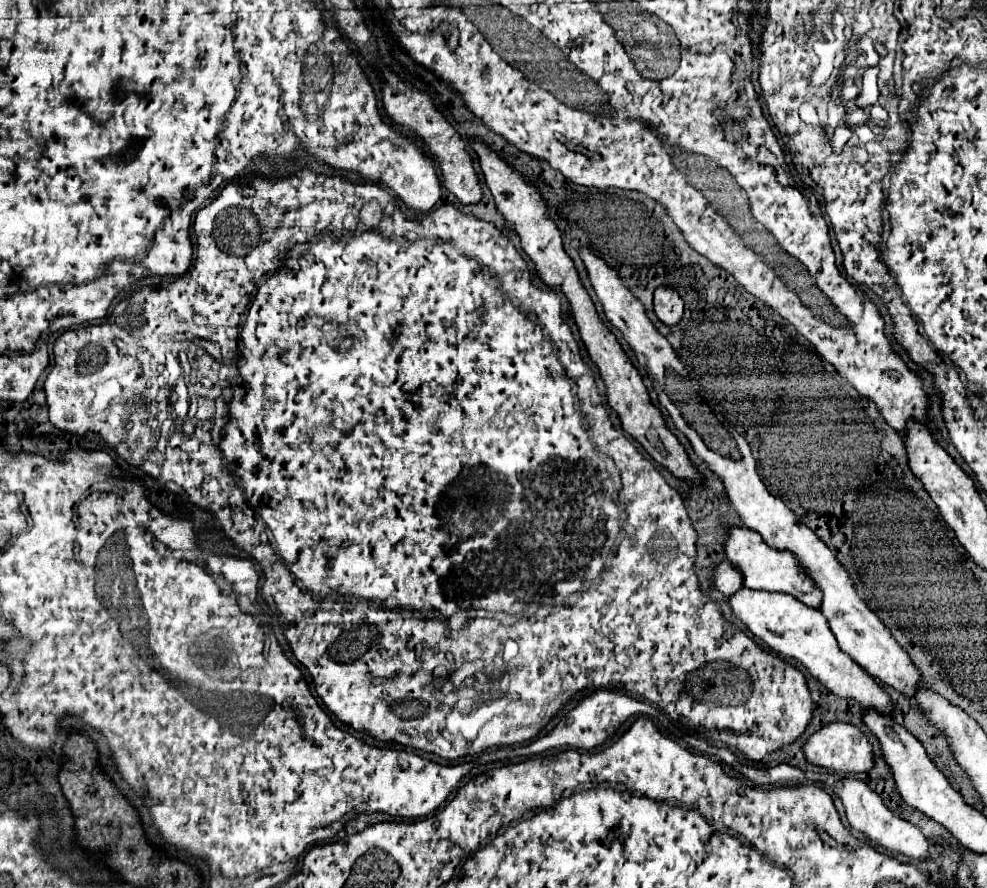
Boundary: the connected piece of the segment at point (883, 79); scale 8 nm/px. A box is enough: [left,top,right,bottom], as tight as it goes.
[878,51,895,86]

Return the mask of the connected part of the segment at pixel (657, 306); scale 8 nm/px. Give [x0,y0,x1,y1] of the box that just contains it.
[654,286,684,326]

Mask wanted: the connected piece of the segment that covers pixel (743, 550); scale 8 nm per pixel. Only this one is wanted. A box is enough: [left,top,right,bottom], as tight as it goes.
[726,526,822,610]

